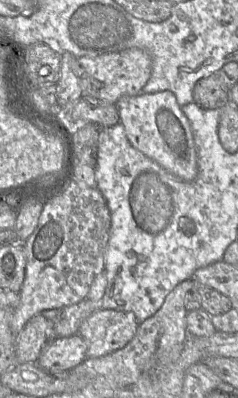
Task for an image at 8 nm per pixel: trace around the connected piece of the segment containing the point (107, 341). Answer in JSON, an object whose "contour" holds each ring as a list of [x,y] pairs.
{"contour":[[[97,309],[80,325],[79,334],[87,345],[87,358],[97,358],[123,348],[139,326],[132,312]]]}

